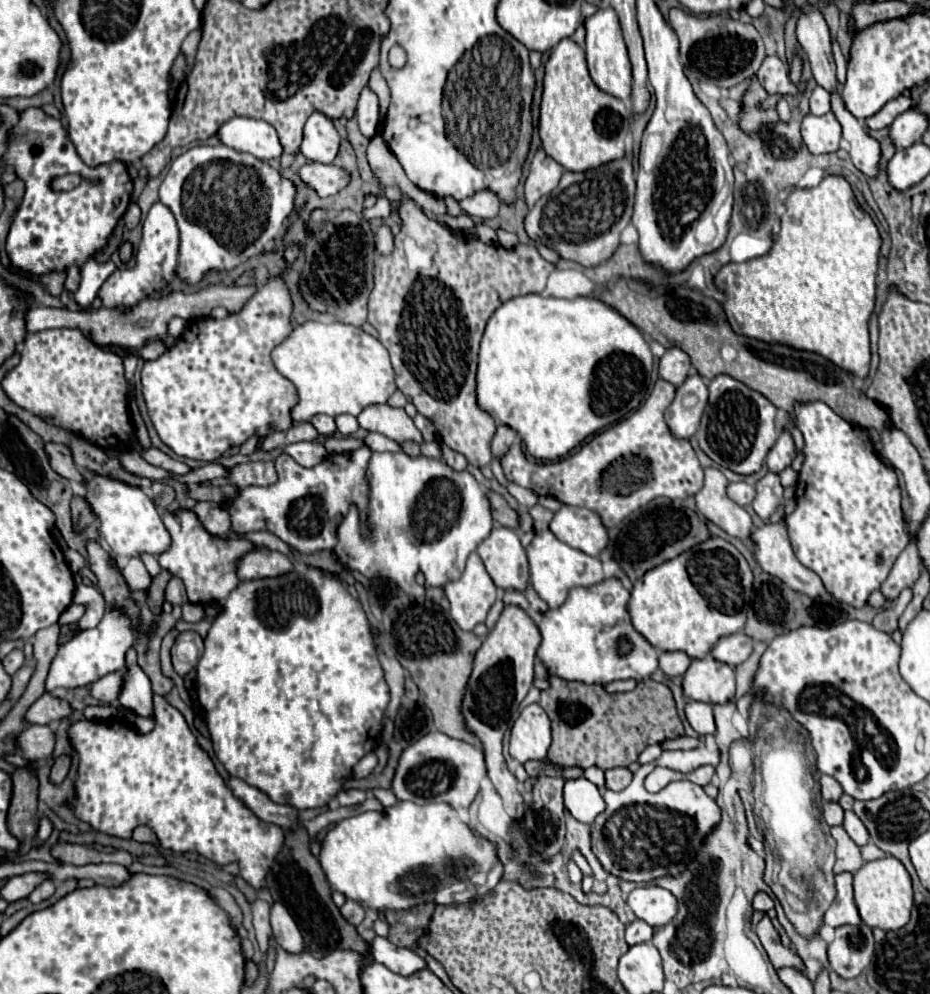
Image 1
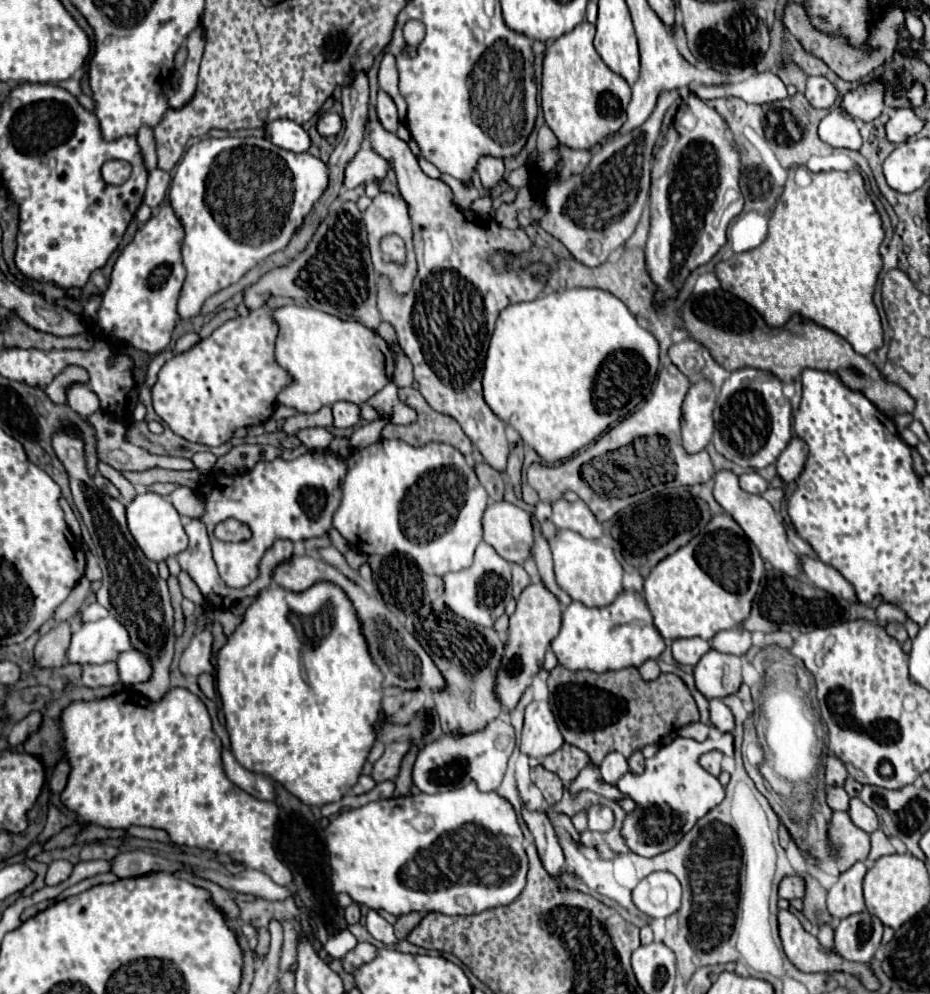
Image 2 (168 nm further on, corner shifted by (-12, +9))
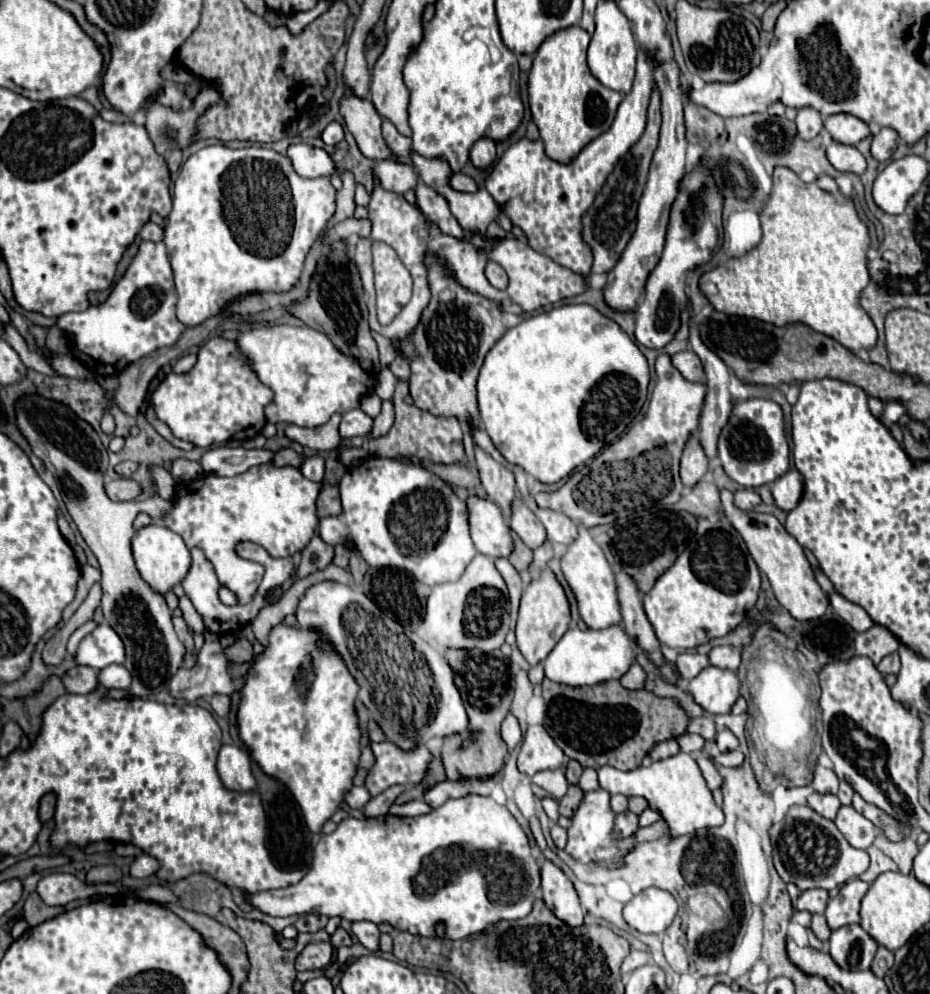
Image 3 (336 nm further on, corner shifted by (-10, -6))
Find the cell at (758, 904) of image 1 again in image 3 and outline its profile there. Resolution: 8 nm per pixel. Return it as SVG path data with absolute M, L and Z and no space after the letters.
M809 889L803 891L801 897L793 903L795 909L807 909L811 913L823 913L829 901L829 891L825 889Z

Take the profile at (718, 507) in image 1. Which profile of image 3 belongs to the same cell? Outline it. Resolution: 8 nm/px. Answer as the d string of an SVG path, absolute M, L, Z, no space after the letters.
M721 489L721 503L725 509L725 517L733 523L733 527L737 527L737 531L745 539L747 549L755 559L759 571L767 575L781 607L785 607L797 621L821 619L829 607L829 597L821 591L819 583L815 581L815 573L797 539L785 531L785 527L777 521L775 515L737 509L733 505L733 493L727 489Z

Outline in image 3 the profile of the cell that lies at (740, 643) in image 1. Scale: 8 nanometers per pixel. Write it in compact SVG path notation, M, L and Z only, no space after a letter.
M713 647L709 651L709 661L715 667L737 671L741 663L741 649L739 647Z

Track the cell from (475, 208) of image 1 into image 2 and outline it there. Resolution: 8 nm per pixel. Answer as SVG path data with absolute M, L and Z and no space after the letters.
M485 156L483 160L479 160L477 164L477 174L483 182L483 188L493 190L499 186L499 182L503 180L503 160L493 158L493 156Z

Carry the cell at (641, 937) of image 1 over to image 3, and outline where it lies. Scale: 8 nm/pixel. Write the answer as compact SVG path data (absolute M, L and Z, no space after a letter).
M631 951L631 953L625 957L625 961L621 963L621 973L627 975L627 973L631 973L633 969L645 965L647 961L649 961L649 955L647 955L647 953L643 953L643 951Z

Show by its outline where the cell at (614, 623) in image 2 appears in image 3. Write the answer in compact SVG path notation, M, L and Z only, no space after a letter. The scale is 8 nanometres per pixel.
M619 625L601 629L601 631L569 629L543 661L545 677L557 683L575 685L575 687L597 685L601 681L619 679L635 661L635 655L637 655L637 645L633 643L633 639L629 639L629 635L625 635L623 627Z

